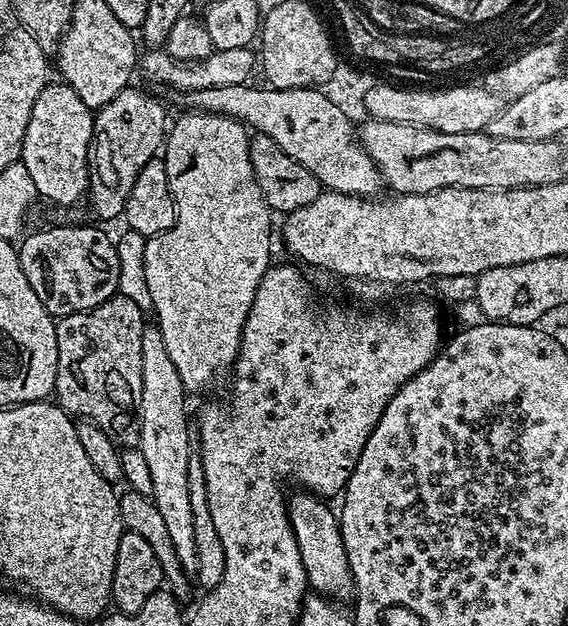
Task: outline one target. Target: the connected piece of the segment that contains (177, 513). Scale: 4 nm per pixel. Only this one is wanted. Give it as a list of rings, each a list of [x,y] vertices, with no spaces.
[[[151,323],[141,335],[141,403],[137,414],[139,443],[137,448],[144,455],[149,467],[150,478],[153,479],[151,497],[155,501],[157,511],[161,511],[161,519],[165,522],[165,531],[169,531],[169,543],[173,543],[173,551],[177,555],[184,570],[194,570],[197,563],[197,543],[193,539],[193,503],[189,499],[189,459],[193,455],[193,437],[187,434],[187,400],[189,394],[183,388],[181,375],[177,375],[177,367],[173,367],[173,359],[169,359],[169,351],[165,351],[165,339],[161,339],[159,326]]]

